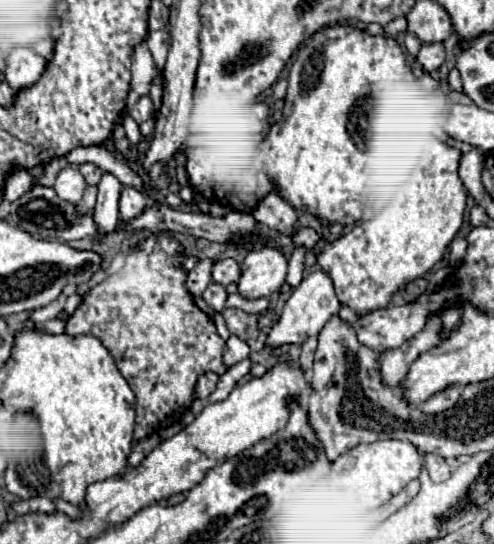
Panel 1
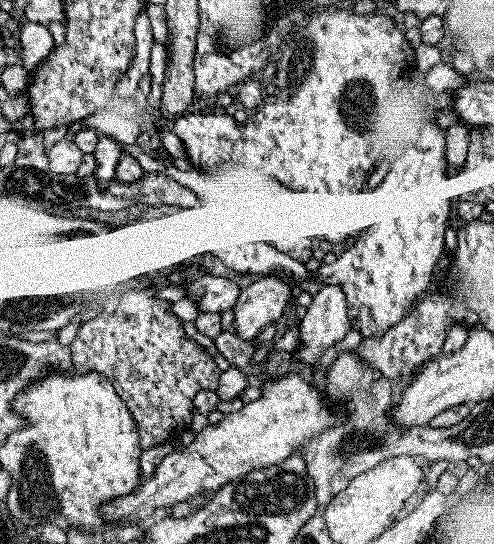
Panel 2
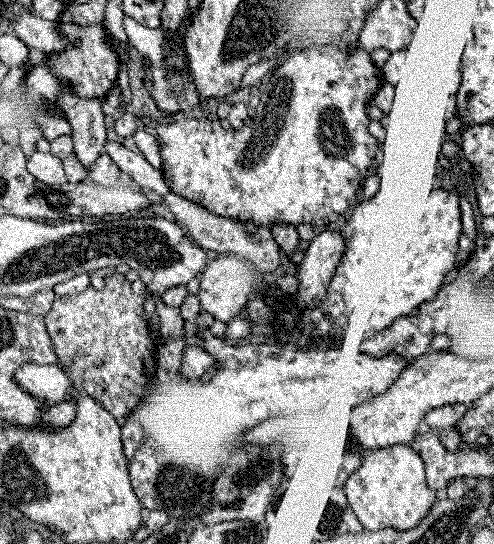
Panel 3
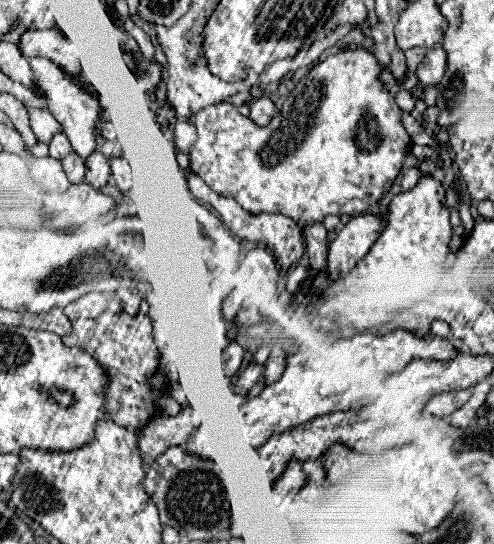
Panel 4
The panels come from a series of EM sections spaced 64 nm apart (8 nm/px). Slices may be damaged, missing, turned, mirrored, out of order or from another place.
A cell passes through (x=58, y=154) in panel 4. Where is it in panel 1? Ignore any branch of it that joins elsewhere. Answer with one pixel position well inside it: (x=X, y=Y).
(x=93, y=175)

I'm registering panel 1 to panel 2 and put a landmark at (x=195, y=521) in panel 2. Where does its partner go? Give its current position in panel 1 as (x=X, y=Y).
(x=187, y=512)

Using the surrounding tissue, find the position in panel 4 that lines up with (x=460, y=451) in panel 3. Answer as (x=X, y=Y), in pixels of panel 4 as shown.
(x=462, y=438)

